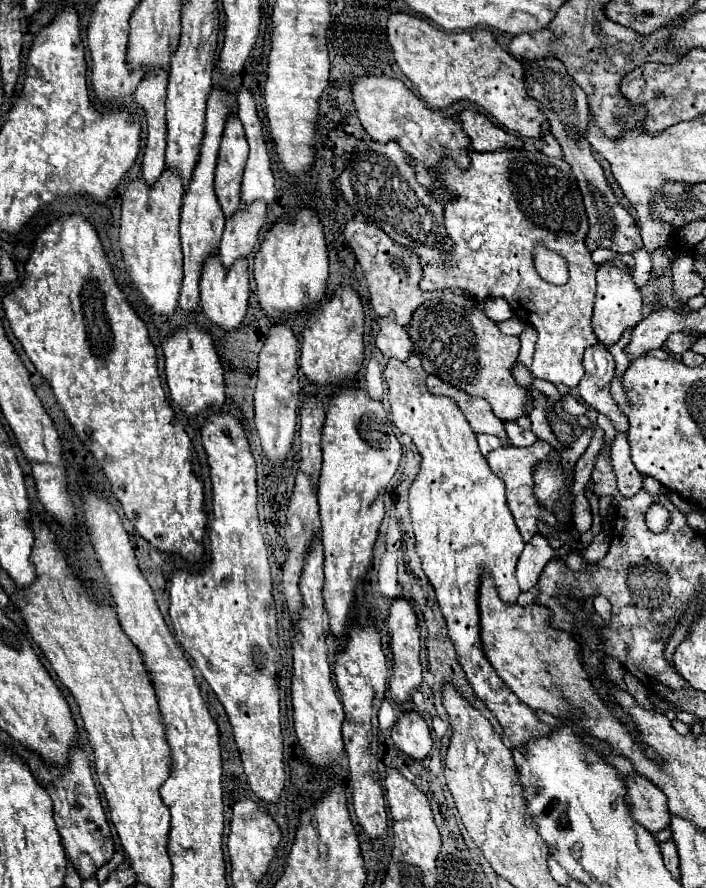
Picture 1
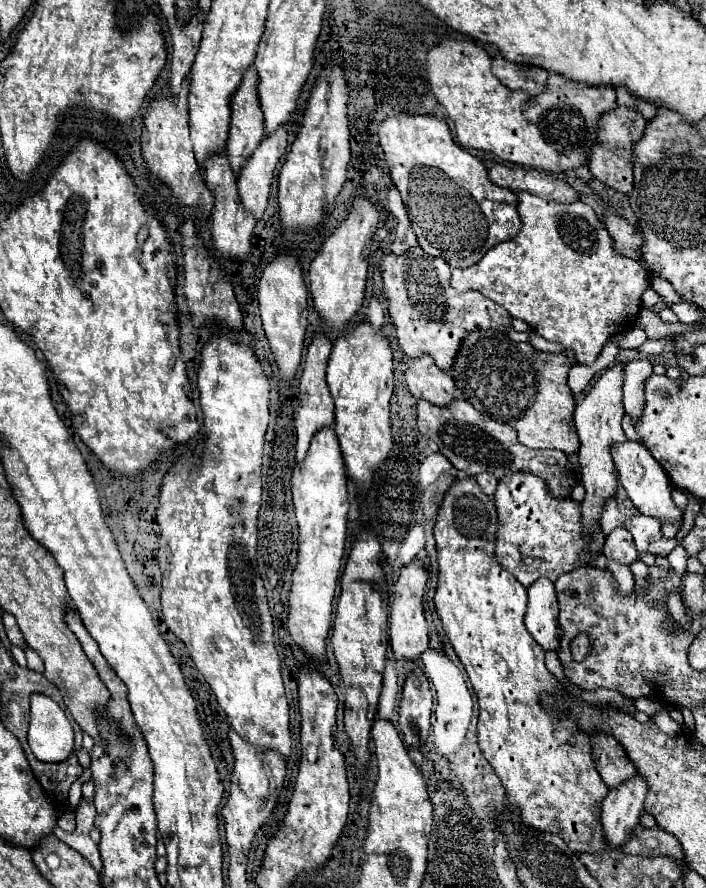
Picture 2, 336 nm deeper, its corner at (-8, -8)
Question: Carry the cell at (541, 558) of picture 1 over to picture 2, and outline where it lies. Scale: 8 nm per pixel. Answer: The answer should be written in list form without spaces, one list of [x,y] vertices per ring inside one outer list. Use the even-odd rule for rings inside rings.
[[[540,578],[528,588],[526,628],[544,650],[556,650],[560,642],[558,600],[552,580]]]

